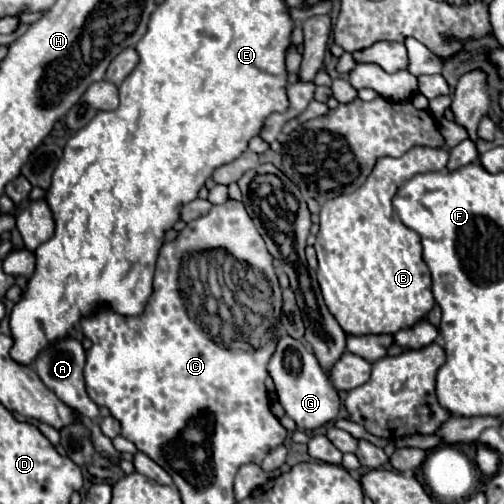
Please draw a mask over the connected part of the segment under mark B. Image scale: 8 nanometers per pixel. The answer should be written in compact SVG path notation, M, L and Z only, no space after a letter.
M414 146L400 158L380 158L368 176L368 180L352 194L342 194L322 204L320 208L320 232L316 234L318 252L318 284L324 302L332 316L338 320L342 330L350 336L366 334L396 334L398 330L414 326L422 320L434 306L432 296L432 276L422 258L420 236L402 224L398 218L392 198L398 194L406 180L412 180L422 172L442 172L446 170L448 150Z

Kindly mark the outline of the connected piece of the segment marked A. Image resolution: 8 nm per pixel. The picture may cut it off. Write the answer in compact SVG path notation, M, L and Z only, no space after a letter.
M68 338L68 340L60 340L52 348L44 350L38 356L38 360L34 362L34 370L40 376L40 380L46 384L46 388L52 390L66 406L74 408L76 412L82 412L82 416L86 416L86 418L98 418L100 408L96 406L96 402L90 400L90 396L86 392L84 362L86 362L86 352L84 352L82 344L78 340L74 340L74 338Z

